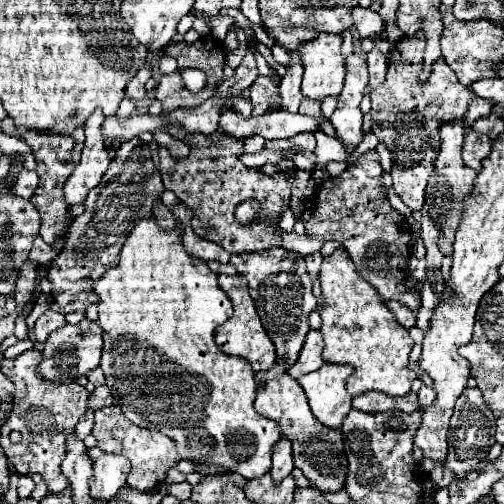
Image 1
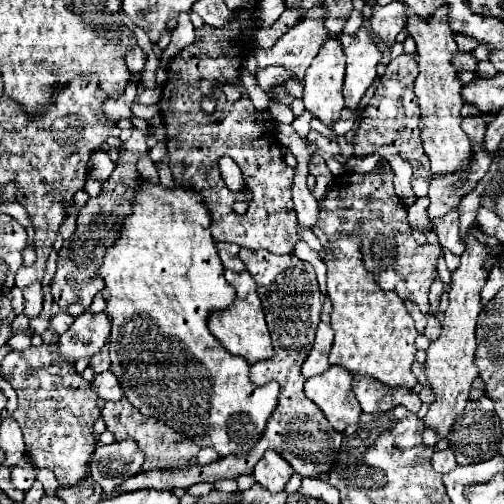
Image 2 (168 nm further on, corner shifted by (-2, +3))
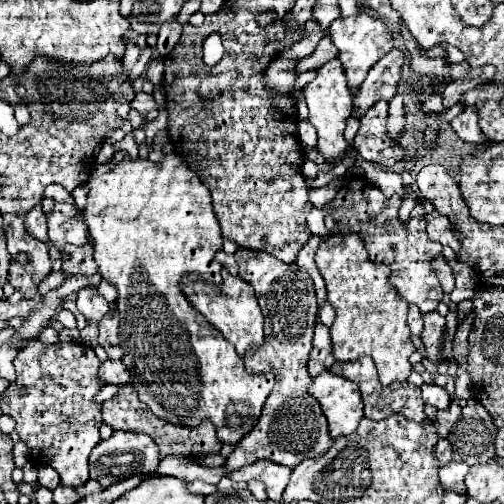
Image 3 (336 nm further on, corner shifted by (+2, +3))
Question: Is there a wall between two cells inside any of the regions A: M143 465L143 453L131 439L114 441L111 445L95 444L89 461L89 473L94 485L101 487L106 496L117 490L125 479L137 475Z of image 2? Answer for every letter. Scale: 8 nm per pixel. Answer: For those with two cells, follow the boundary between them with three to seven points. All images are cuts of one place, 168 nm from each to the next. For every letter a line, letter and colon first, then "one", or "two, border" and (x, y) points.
A: one

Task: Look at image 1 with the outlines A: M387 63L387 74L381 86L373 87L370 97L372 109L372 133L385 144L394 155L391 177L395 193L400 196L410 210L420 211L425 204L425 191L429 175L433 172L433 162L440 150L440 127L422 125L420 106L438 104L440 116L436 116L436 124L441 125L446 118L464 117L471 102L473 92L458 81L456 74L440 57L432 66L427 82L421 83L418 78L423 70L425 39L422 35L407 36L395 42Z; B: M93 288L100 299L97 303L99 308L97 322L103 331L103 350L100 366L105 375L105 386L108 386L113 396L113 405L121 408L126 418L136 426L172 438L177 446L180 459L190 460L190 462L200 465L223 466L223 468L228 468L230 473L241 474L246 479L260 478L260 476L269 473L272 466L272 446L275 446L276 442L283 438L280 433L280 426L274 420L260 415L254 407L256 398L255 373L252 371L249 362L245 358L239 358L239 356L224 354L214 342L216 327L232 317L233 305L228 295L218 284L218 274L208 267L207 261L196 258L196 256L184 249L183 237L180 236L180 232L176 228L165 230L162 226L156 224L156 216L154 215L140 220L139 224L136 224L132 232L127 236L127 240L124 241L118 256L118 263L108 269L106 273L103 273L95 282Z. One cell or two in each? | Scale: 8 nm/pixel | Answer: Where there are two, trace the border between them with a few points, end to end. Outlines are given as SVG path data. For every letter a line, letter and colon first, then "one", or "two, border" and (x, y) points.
A: one
B: one

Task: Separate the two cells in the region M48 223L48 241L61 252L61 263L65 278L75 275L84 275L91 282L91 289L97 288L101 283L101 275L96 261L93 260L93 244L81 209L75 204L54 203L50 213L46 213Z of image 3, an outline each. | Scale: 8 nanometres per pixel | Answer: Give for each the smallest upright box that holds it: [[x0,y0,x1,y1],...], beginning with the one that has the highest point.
[[46,203,91,252],[61,244,101,289]]

